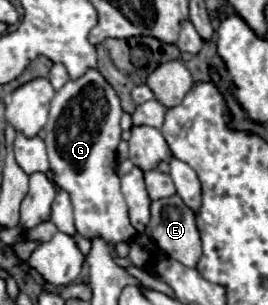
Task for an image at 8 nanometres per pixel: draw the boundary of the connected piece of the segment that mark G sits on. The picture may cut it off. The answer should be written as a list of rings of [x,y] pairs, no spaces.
[[[90,69],[76,81],[68,81],[50,103],[44,143],[52,179],[70,195],[76,231],[86,239],[98,235],[114,243],[132,243],[136,237],[136,229],[132,229],[128,221],[128,207],[116,175],[116,147],[122,133],[120,117],[120,99],[96,69]]]

